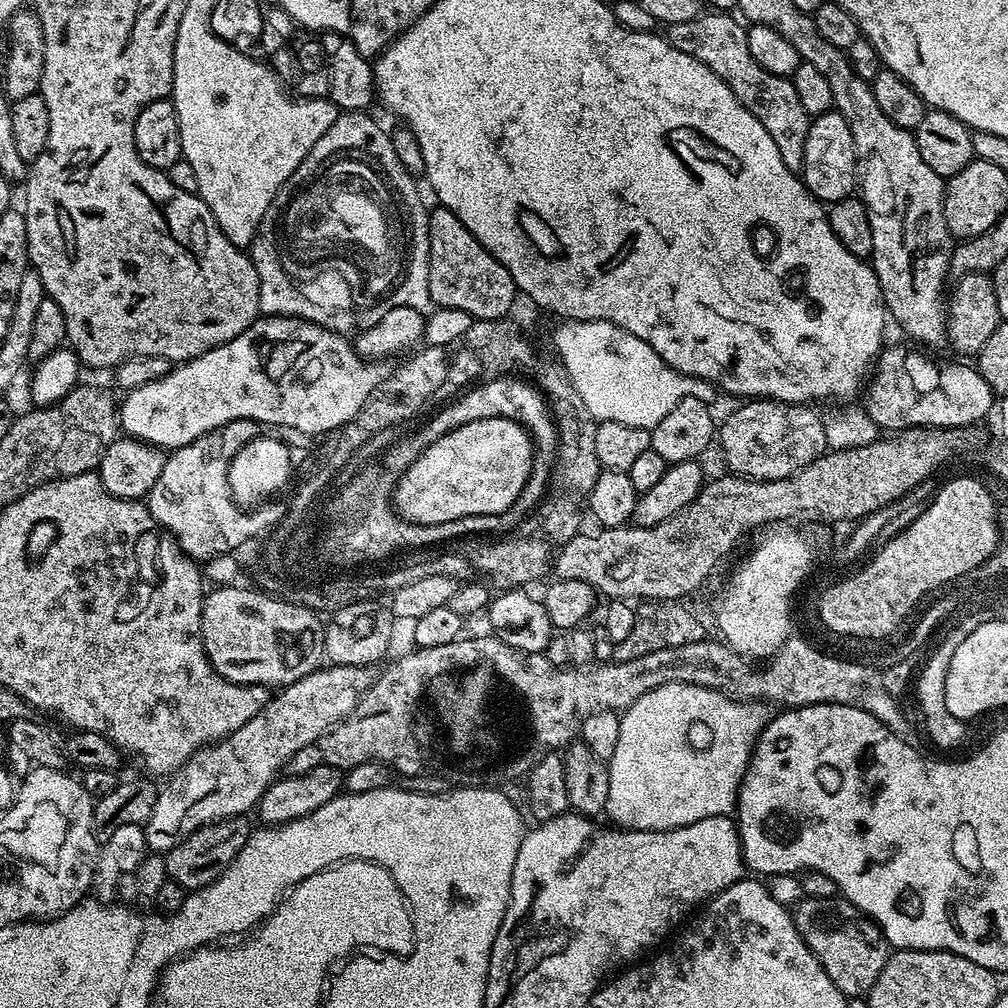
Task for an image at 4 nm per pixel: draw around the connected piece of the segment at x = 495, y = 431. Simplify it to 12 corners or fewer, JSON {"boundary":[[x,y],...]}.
{"boundary":[[506,417],[438,439],[402,474],[413,524],[511,509],[532,437]]}

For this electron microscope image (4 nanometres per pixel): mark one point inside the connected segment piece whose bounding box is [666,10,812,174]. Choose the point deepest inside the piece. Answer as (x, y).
(719, 41)

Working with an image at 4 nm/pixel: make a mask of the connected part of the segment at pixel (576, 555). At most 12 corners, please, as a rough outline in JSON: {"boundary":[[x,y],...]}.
{"boundary":[[709,479],[658,526],[560,547],[604,598],[676,602],[744,533],[744,479]]}

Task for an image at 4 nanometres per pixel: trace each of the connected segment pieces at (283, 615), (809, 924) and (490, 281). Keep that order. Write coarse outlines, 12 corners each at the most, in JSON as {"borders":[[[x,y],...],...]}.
{"borders":[[[213,587],[200,633],[216,673],[283,686],[321,667],[325,625]],[[839,895],[792,921],[846,998],[867,997],[890,945]],[[449,208],[428,212],[436,308],[502,320],[514,278]]]}

